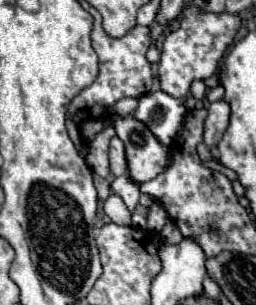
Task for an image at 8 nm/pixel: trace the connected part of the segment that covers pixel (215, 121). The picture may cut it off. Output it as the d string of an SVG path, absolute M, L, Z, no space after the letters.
M219 99L209 105L209 115L205 121L205 145L215 151L215 145L223 137L227 125L229 125L229 103L225 99Z

